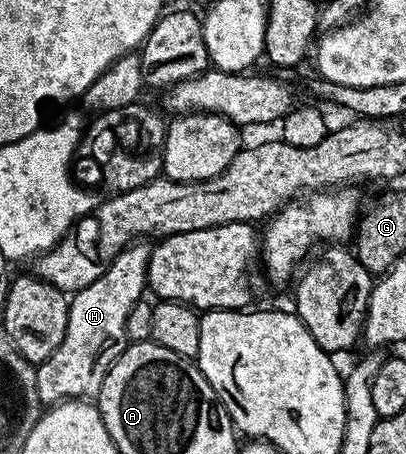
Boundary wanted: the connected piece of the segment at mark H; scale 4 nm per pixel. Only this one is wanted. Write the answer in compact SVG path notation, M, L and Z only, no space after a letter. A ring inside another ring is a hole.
M139 240L127 246L98 280L70 298L64 340L60 340L60 348L56 348L48 360L36 366L36 392L43 407L49 408L67 400L97 399L104 376L108 376L112 364L128 345L128 312L132 312L134 305L143 301L148 290L146 269L151 247L145 245L145 241Z

